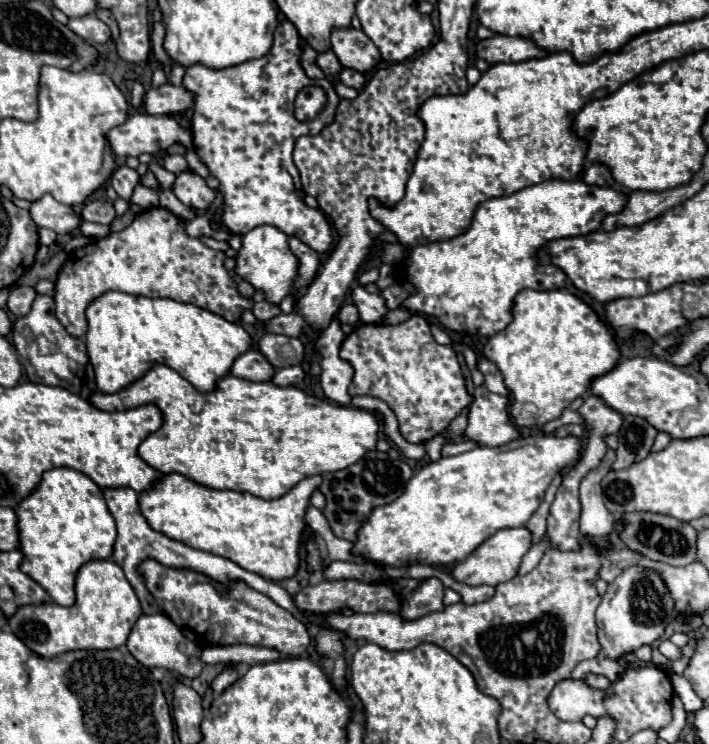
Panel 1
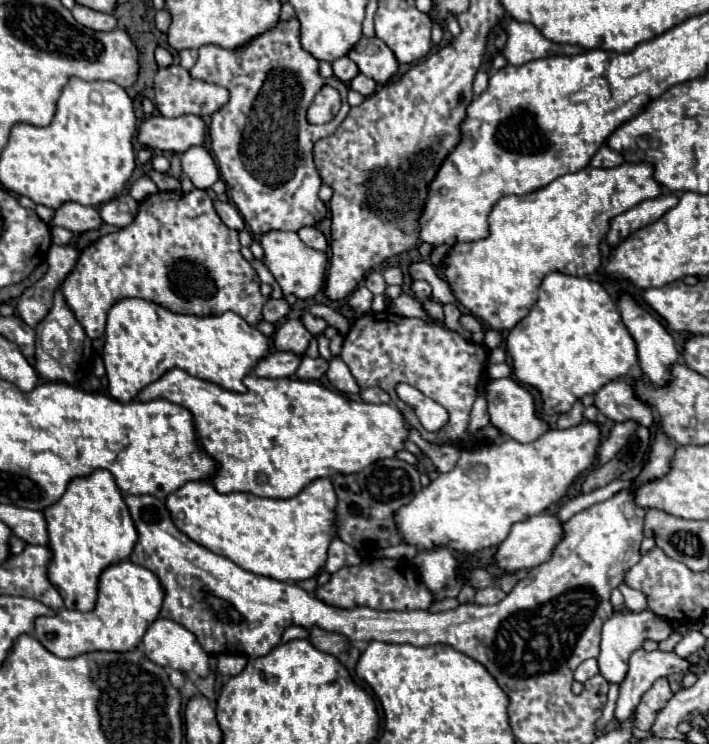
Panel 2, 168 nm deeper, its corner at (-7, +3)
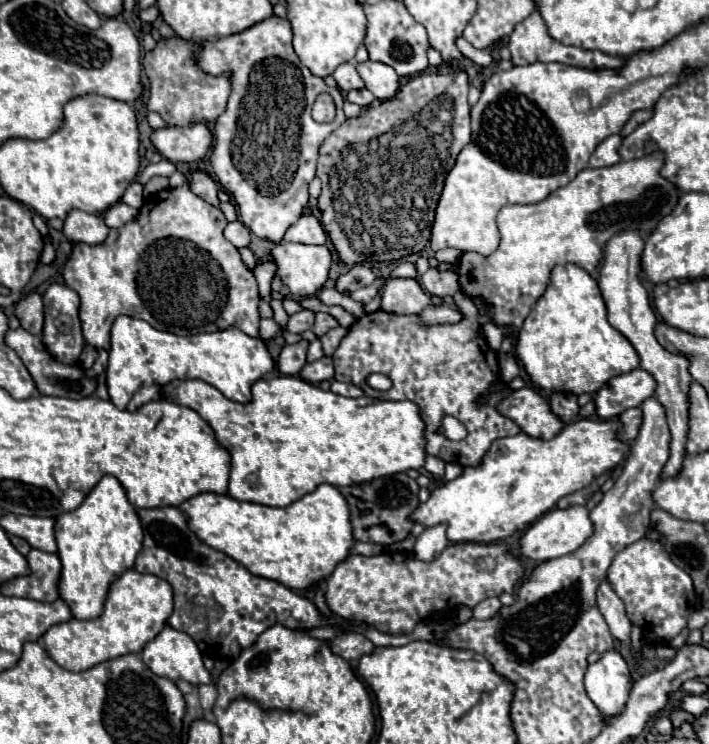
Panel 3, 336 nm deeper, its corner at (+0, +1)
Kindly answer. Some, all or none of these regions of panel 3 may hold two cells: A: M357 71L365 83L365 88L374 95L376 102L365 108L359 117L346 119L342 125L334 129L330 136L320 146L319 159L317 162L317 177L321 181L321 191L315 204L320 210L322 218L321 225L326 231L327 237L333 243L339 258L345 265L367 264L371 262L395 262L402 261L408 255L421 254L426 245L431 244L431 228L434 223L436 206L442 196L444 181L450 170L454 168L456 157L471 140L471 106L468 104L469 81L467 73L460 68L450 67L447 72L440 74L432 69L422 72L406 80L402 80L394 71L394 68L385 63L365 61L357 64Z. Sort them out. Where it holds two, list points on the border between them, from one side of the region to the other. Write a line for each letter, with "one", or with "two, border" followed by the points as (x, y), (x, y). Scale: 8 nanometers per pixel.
A: two, border (402, 80), (399, 88), (390, 98), (376, 101)

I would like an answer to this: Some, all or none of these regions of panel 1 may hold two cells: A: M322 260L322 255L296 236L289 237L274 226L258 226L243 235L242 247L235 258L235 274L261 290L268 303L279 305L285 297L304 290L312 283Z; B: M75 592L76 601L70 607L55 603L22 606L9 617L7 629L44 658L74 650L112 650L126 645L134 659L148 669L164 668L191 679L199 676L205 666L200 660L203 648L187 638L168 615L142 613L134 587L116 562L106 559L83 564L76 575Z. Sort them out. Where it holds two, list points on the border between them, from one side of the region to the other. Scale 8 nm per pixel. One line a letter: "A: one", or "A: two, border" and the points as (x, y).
A: two, border (289, 237), (289, 247), (298, 261), (297, 275), (294, 280), (294, 287), (297, 290)
B: two, border (143, 613), (133, 624), (125, 642), (126, 644)

